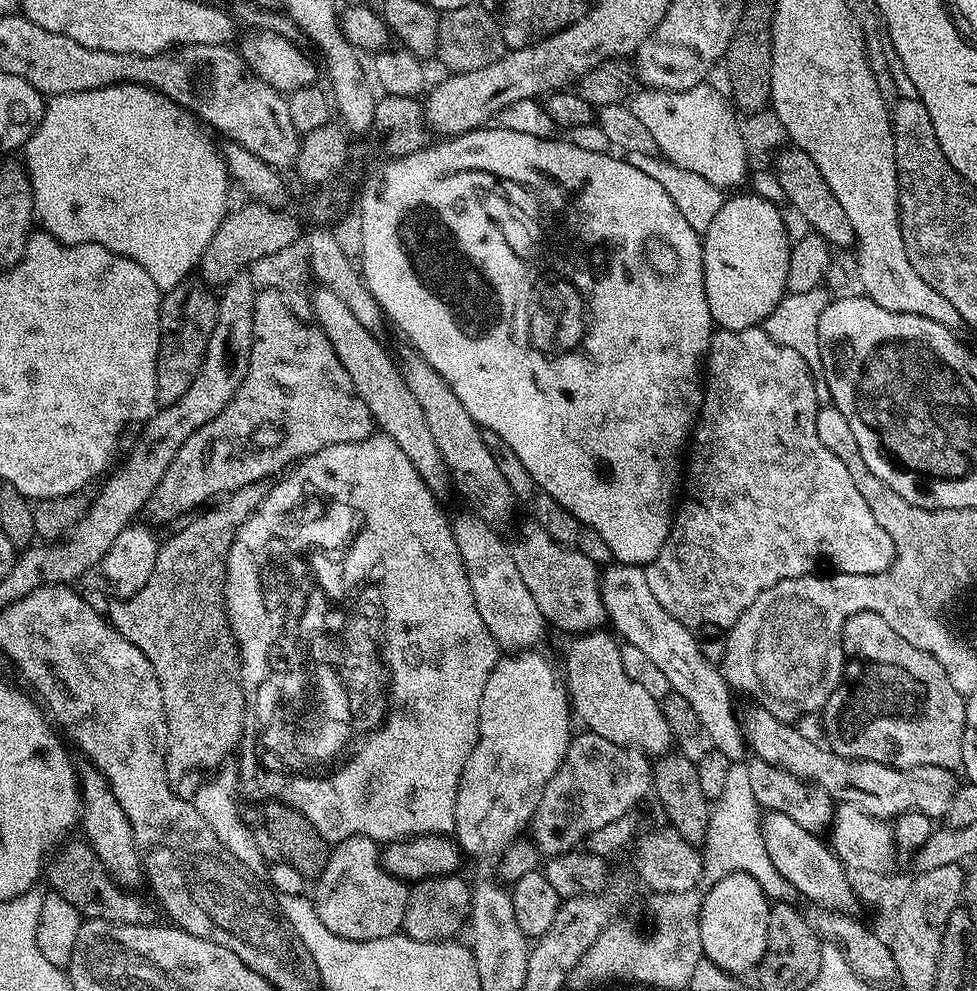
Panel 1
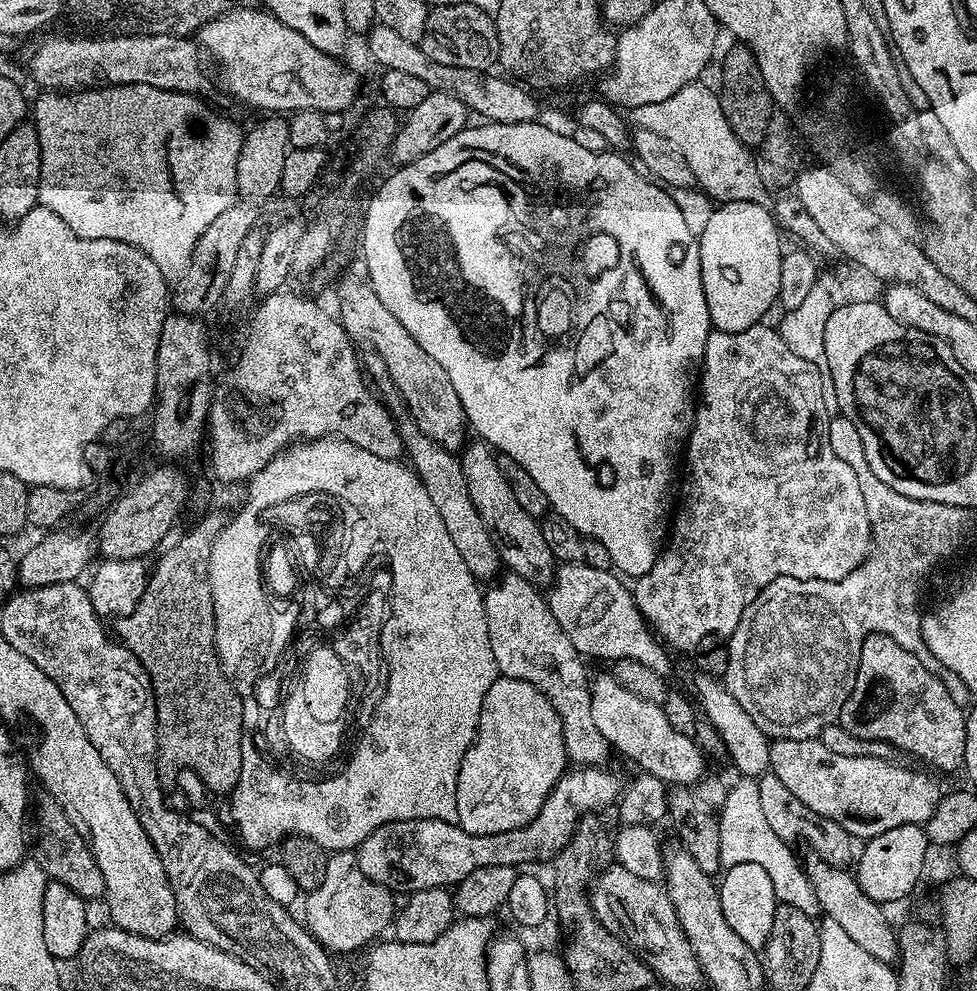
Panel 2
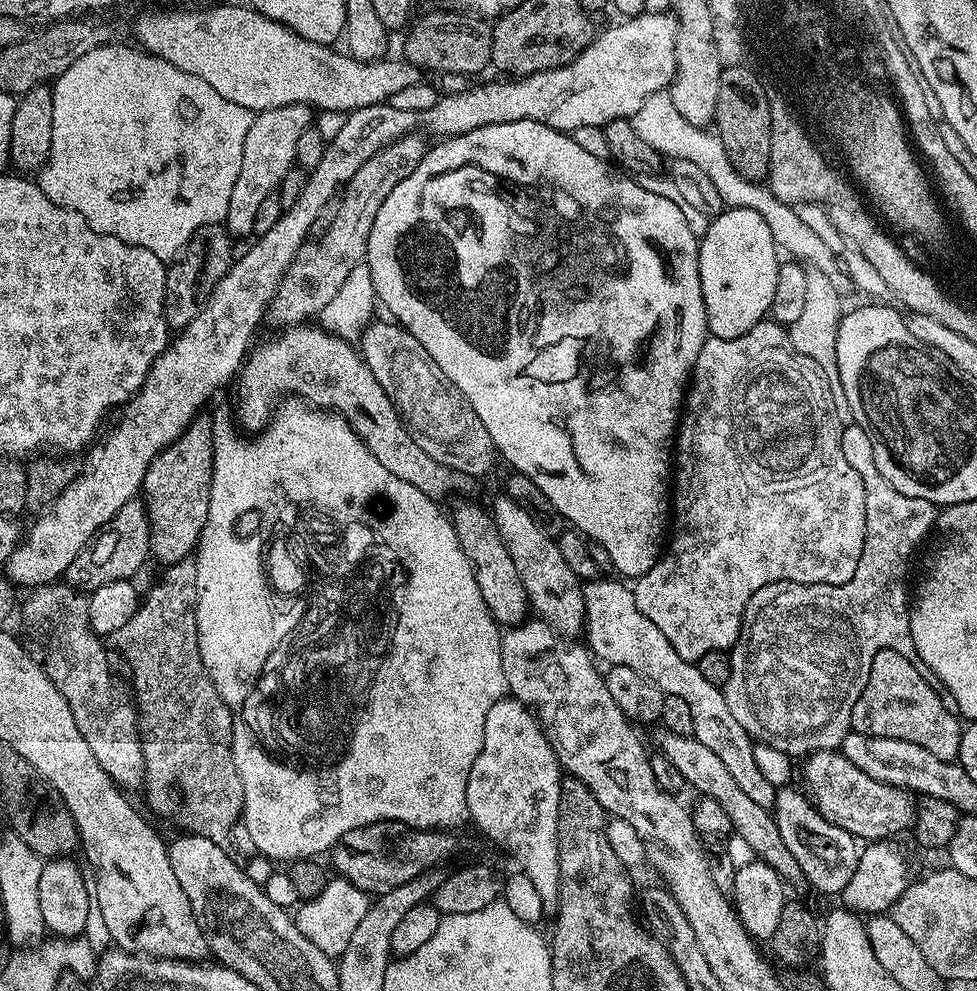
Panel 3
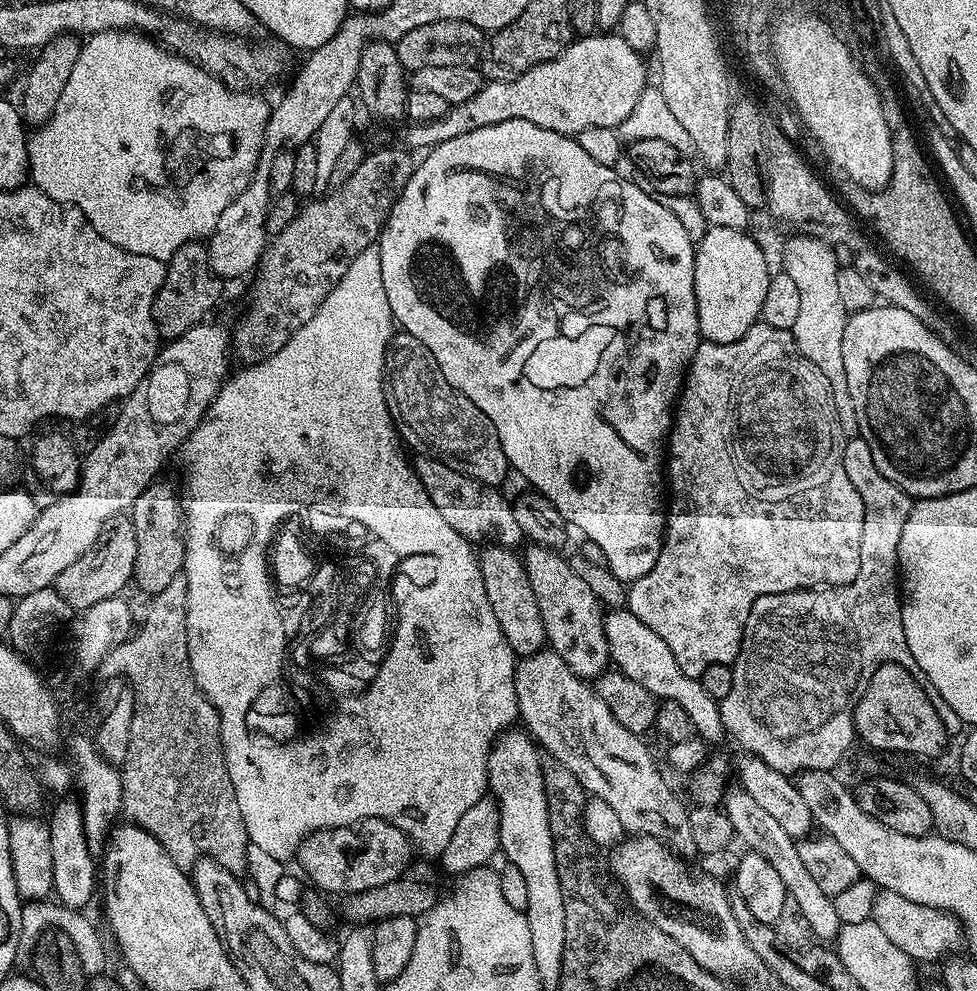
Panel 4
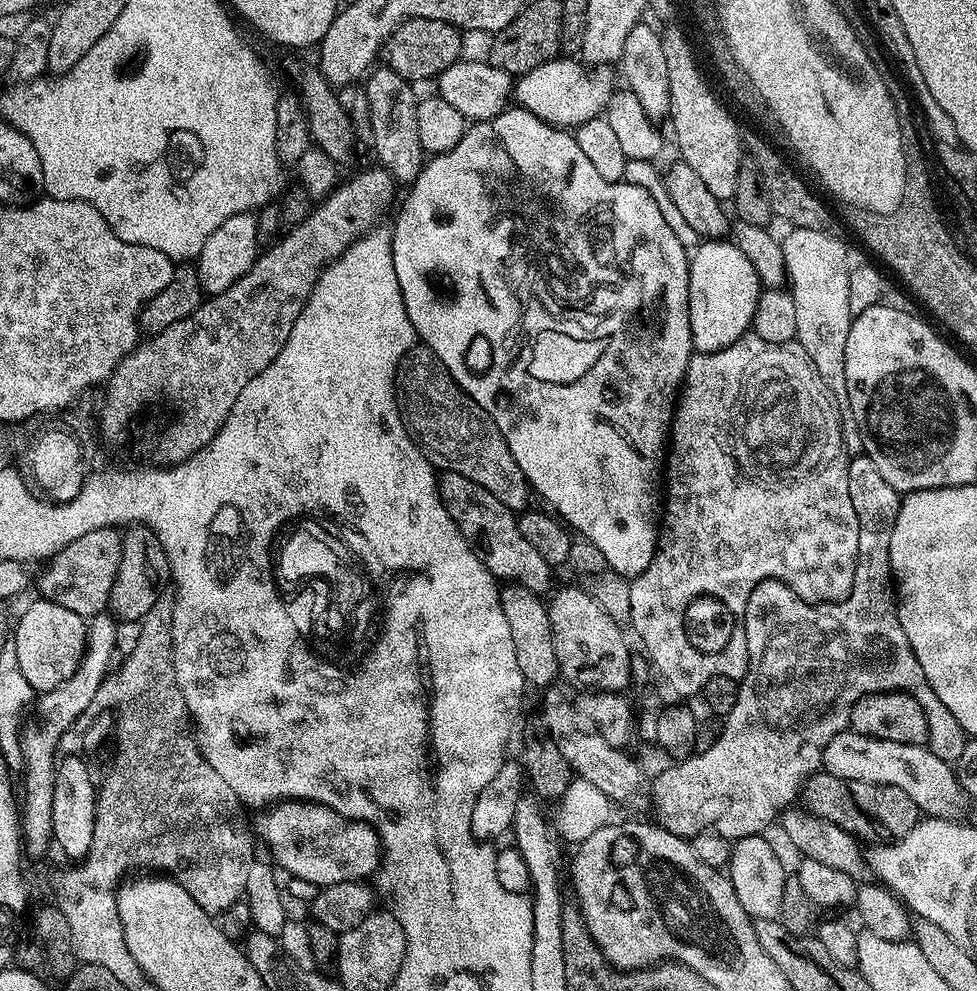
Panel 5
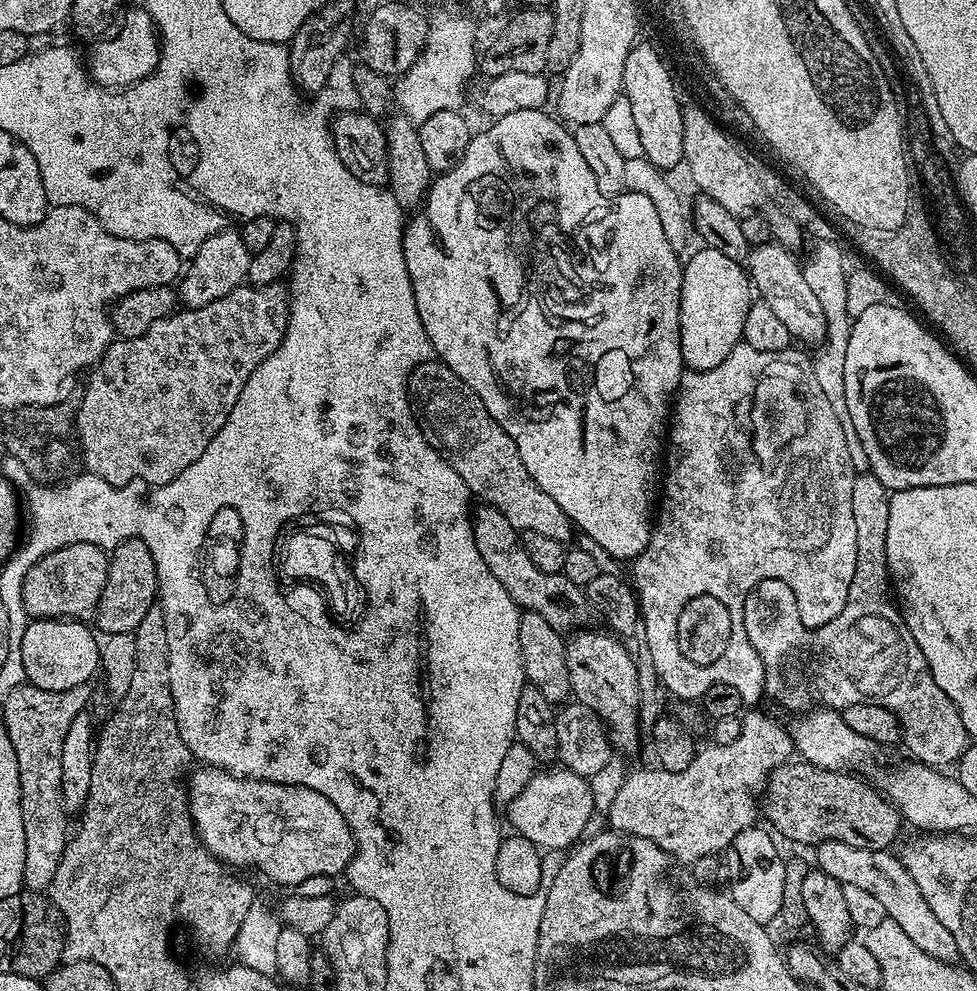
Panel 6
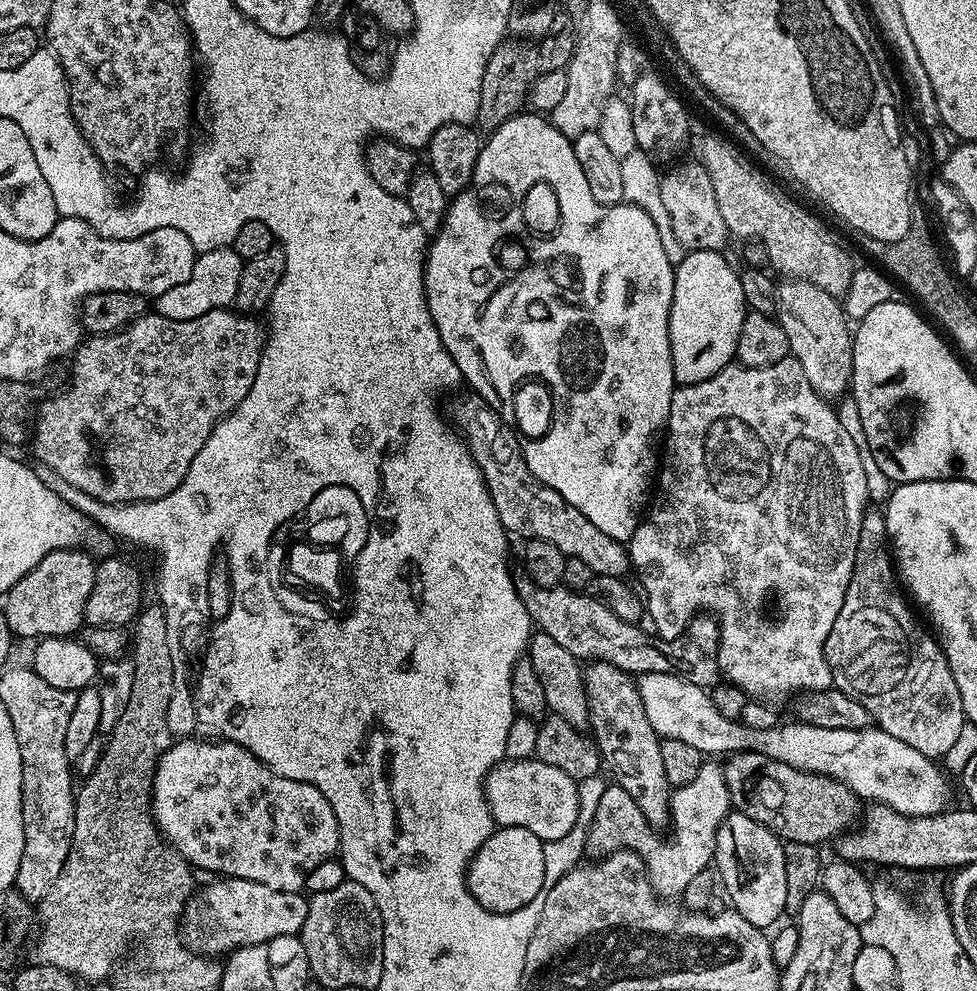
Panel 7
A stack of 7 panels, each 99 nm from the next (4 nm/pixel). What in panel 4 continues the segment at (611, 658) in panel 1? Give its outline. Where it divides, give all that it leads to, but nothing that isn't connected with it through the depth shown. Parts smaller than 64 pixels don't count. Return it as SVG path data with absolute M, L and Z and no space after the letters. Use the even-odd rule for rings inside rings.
M733 787L732 793L725 795L722 800L722 811L728 816L733 824L735 839L744 843L743 846L749 852L757 852L774 870L778 870L778 878L782 878L784 890L798 906L802 906L802 914L810 925L813 937L820 942L835 941L840 932L841 922L838 913L834 908L833 897L822 894L822 889L818 887L818 882L810 875L810 870L806 870L806 865L802 863L802 858L798 855L798 843L782 826L778 826L778 821L771 814L766 814L750 794L746 794L743 788Z

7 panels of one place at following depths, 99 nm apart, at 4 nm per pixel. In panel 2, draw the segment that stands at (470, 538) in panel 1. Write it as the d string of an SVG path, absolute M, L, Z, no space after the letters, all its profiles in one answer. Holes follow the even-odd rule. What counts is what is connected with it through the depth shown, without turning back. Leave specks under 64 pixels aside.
M505 571L492 586L492 589L484 592L484 609L486 630L490 634L490 650L494 650L497 673L530 682L535 688L542 690L542 694L546 694L546 698L552 703L562 722L562 738L568 751L569 761L580 766L596 766L607 761L604 759L607 758L608 752L610 753L610 745L602 736L602 730L594 726L594 714L590 710L592 697L590 672L584 669L585 657L581 656L578 650L574 650L574 642L570 642L570 638L566 638L566 630L558 626L558 618L554 618L545 593L517 572Z

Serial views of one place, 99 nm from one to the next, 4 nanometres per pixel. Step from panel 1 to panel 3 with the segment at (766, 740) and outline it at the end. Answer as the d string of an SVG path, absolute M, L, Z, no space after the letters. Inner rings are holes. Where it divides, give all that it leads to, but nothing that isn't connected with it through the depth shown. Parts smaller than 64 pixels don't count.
M840 750L813 752L803 764L803 787L816 809L834 822L834 826L842 826L842 830L855 836L857 841L887 841L915 825L917 797L905 788L870 778L869 774L864 774L848 761Z

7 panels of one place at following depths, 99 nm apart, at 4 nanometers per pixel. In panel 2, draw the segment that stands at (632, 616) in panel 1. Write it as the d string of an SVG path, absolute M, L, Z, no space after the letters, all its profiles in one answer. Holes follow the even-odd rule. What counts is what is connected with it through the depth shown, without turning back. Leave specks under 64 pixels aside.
M697 675L695 703L702 713L703 719L711 724L712 729L720 735L720 741L724 743L724 751L727 759L732 759L737 773L741 777L759 778L769 771L770 762L769 737L754 722L754 718L727 692L725 686L715 676Z

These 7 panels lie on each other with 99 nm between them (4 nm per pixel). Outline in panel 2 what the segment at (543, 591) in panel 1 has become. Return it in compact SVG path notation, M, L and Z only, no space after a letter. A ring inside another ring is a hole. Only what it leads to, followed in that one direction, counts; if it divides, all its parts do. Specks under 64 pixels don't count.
M586 563L560 564L555 569L551 585L546 592L546 599L554 618L558 618L558 626L566 630L566 638L574 642L574 650L578 650L581 656L585 658L593 656L596 660L608 660L607 662L634 660L650 666L655 672L667 673L669 649L654 635L653 629L636 606L633 589L629 585L627 588L623 582L625 583L612 570L594 570L594 566Z

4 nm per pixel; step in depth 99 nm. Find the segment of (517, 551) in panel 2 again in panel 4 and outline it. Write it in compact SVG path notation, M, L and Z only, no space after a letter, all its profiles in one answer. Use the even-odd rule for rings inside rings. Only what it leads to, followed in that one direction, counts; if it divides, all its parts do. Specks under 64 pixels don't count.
M534 543L527 545L528 549L522 552L524 561L524 569L526 570L526 578L530 578L530 587L534 590L534 598L538 601L538 610L542 614L542 626L546 626L546 641L550 645L551 651L558 654L558 658L562 658L562 662L566 662L566 666L570 666L570 670L574 670L574 674L583 676L585 680L595 681L597 676L602 675L609 667L610 657L608 654L608 643L606 642L606 630L604 629L605 609L602 607L600 599L590 591L590 586L586 586L586 582L582 582L582 578L578 578L578 574L574 574L571 563L567 559L560 557L561 553L554 548L543 548Z

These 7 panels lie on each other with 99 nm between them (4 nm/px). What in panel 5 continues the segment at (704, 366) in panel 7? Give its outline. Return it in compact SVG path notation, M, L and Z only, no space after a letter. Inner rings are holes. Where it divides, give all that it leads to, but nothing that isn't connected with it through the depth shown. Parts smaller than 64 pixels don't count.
M704 240L691 253L688 265L688 313L693 349L717 352L738 342L751 329L761 291L762 285L750 258L738 250L735 242Z

